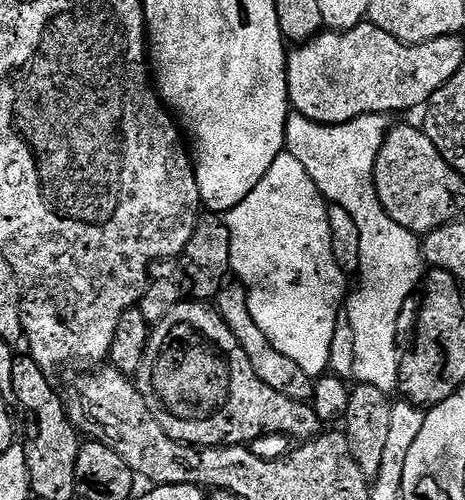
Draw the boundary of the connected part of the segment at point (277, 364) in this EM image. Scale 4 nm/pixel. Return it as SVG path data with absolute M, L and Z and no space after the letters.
M239 283L228 284L221 284L219 292L214 298L214 308L220 312L220 317L226 323L226 327L230 327L234 339L238 339L238 343L242 343L242 351L246 351L246 355L250 359L250 367L254 367L254 375L258 375L258 379L262 379L262 383L266 383L266 387L274 387L274 391L278 391L278 395L286 395L286 399L311 402L313 378L308 377L306 371L302 371L302 367L298 367L298 363L294 363L294 359L286 359L282 355L282 351L274 351L270 339L266 339L266 335L262 335L258 323L254 323L254 315L250 315L248 290Z

